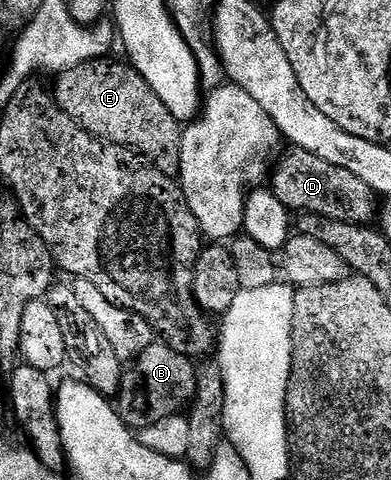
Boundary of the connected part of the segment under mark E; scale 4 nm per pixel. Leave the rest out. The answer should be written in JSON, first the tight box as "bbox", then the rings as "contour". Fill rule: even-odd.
{"bbox":[53,58,181,176],"contour":[[[115,58],[90,60],[81,66],[58,73],[54,77],[53,95],[59,108],[80,128],[109,144],[119,144],[146,156],[168,176],[179,174],[181,162],[181,121],[169,114],[169,106],[153,94],[149,82],[141,78],[130,63],[118,64]]]}

